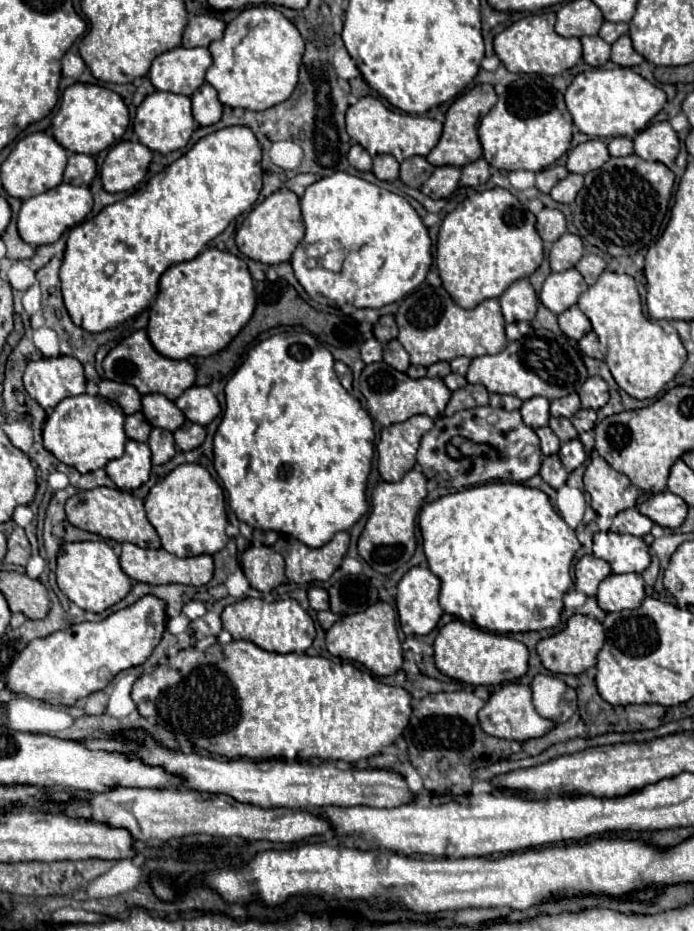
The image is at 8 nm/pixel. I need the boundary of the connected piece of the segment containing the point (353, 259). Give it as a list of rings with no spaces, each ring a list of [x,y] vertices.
[[[337,172],[311,184],[301,198],[301,212],[305,238],[303,246],[297,246],[293,252],[291,266],[299,284],[317,304],[333,308],[341,308],[343,304],[353,304],[355,308],[381,308],[413,292],[431,268],[431,238],[415,208],[405,198],[357,175]]]

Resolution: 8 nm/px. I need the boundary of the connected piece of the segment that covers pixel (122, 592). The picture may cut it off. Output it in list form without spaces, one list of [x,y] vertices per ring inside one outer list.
[[[99,540],[99,542],[73,542],[65,544],[57,558],[57,584],[61,592],[79,608],[89,612],[103,612],[109,606],[123,600],[131,590],[131,578],[121,570],[119,558],[115,556],[113,548]]]

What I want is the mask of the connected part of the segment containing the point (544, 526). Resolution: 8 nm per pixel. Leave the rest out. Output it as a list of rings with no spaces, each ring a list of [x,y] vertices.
[[[489,482],[459,490],[425,504],[419,526],[429,570],[441,582],[439,604],[447,614],[497,634],[541,632],[559,626],[563,596],[573,588],[571,562],[581,544],[541,490],[515,482]]]

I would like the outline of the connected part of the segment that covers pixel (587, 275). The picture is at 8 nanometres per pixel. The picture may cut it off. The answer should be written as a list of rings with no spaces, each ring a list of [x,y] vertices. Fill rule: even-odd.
[[[587,254],[587,256],[583,256],[579,260],[579,264],[575,268],[581,272],[581,276],[585,278],[585,282],[591,286],[591,284],[597,282],[597,278],[601,276],[601,272],[605,270],[605,262],[597,254]]]

